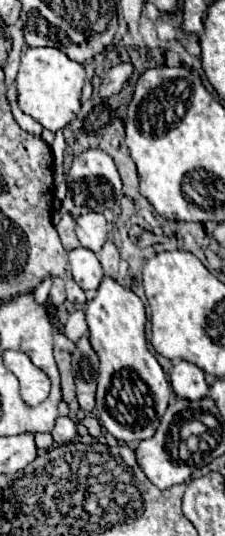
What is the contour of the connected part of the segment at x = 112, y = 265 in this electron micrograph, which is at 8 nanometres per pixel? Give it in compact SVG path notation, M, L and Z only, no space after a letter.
M107 241L105 247L101 249L99 263L101 263L103 273L107 277L111 277L111 279L117 279L119 277L119 251L117 251L117 247L111 241Z

